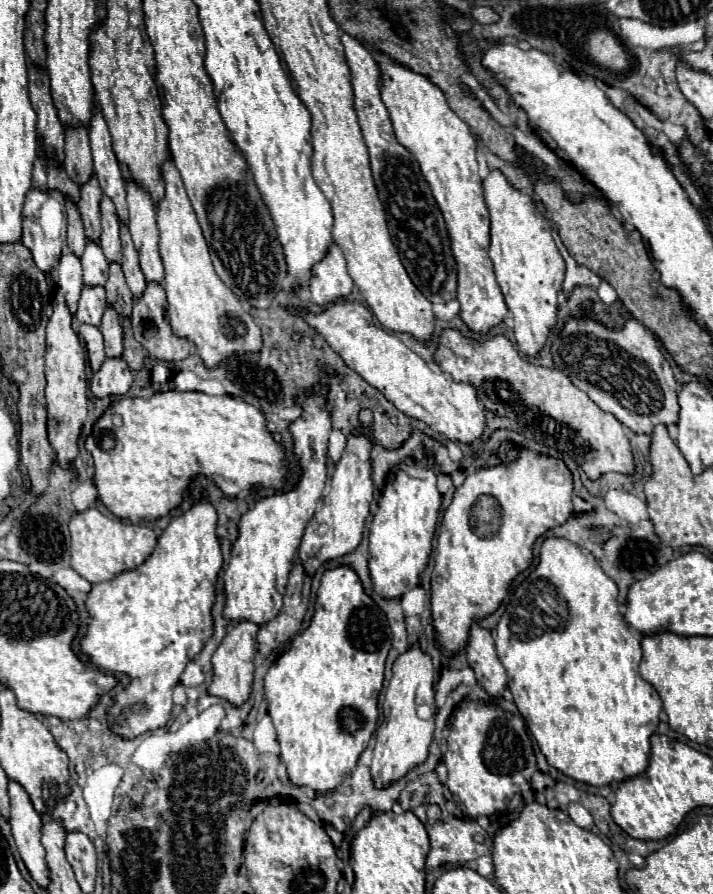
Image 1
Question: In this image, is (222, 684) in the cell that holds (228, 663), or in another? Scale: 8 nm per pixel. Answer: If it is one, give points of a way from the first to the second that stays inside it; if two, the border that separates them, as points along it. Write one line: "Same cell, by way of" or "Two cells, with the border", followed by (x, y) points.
Same cell, by way of (229, 674)

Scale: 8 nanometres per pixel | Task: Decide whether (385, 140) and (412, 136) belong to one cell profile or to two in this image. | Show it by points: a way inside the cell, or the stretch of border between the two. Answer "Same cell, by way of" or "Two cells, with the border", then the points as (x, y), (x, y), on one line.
Two cells, with the border (394, 130), (396, 140), (416, 157), (420, 170), (426, 182), (430, 185), (440, 211)

